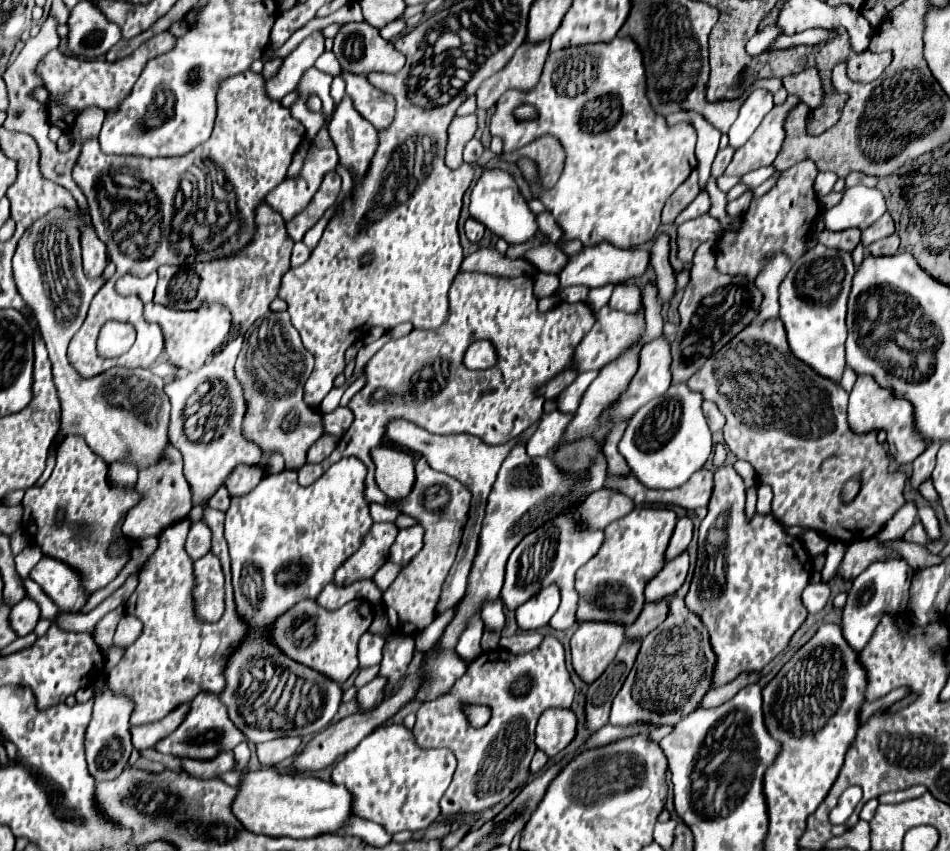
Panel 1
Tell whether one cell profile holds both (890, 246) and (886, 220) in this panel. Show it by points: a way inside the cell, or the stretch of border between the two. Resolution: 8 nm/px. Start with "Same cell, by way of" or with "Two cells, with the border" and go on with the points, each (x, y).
Two cells, with the border (868, 247), (873, 242), (876, 242), (881, 238), (886, 238), (887, 236), (896, 233)

